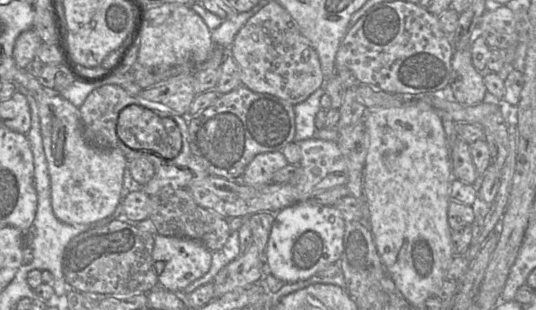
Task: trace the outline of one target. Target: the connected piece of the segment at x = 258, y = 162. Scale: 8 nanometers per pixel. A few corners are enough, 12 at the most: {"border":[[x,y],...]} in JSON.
{"border":[[281,151],[258,154],[242,180],[249,186],[270,184],[287,164]]}

